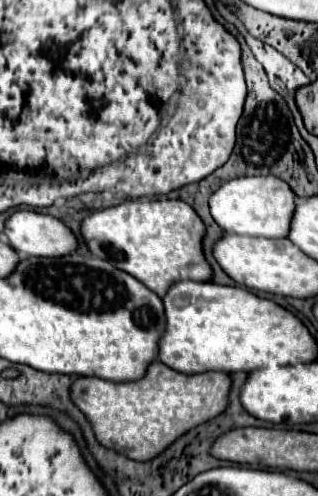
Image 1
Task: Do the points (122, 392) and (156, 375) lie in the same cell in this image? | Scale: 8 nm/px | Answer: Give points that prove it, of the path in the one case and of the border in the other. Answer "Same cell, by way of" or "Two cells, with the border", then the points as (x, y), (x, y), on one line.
Same cell, by way of (139, 383)

